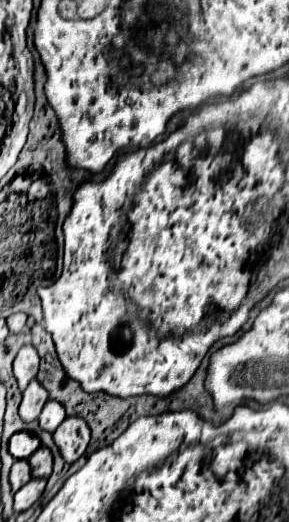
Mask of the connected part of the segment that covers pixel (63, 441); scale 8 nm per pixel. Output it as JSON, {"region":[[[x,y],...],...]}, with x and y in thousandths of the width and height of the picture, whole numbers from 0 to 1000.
{"region":[[[228,799],[187,826],[187,849],[201,852],[228,887],[270,883],[311,845],[311,822],[277,799]]]}

